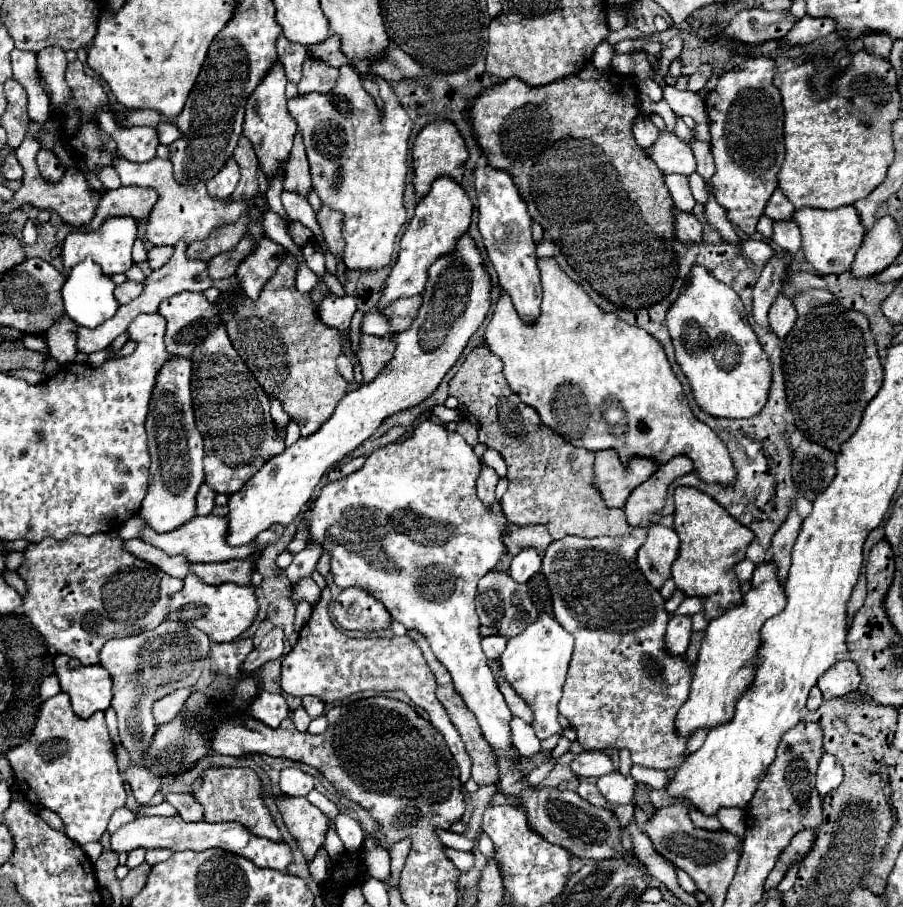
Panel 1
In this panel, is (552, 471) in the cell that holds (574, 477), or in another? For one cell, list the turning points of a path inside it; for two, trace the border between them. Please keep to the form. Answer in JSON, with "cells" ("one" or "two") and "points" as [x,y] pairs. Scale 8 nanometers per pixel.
{"cells":"one","points":[[563,473]]}

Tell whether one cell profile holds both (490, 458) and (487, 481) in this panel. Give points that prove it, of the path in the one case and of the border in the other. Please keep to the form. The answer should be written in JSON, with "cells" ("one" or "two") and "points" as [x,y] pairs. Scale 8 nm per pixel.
{"cells":"two","points":[[482,465],[488,466],[489,468],[495,470],[497,476],[499,476],[500,479]]}

